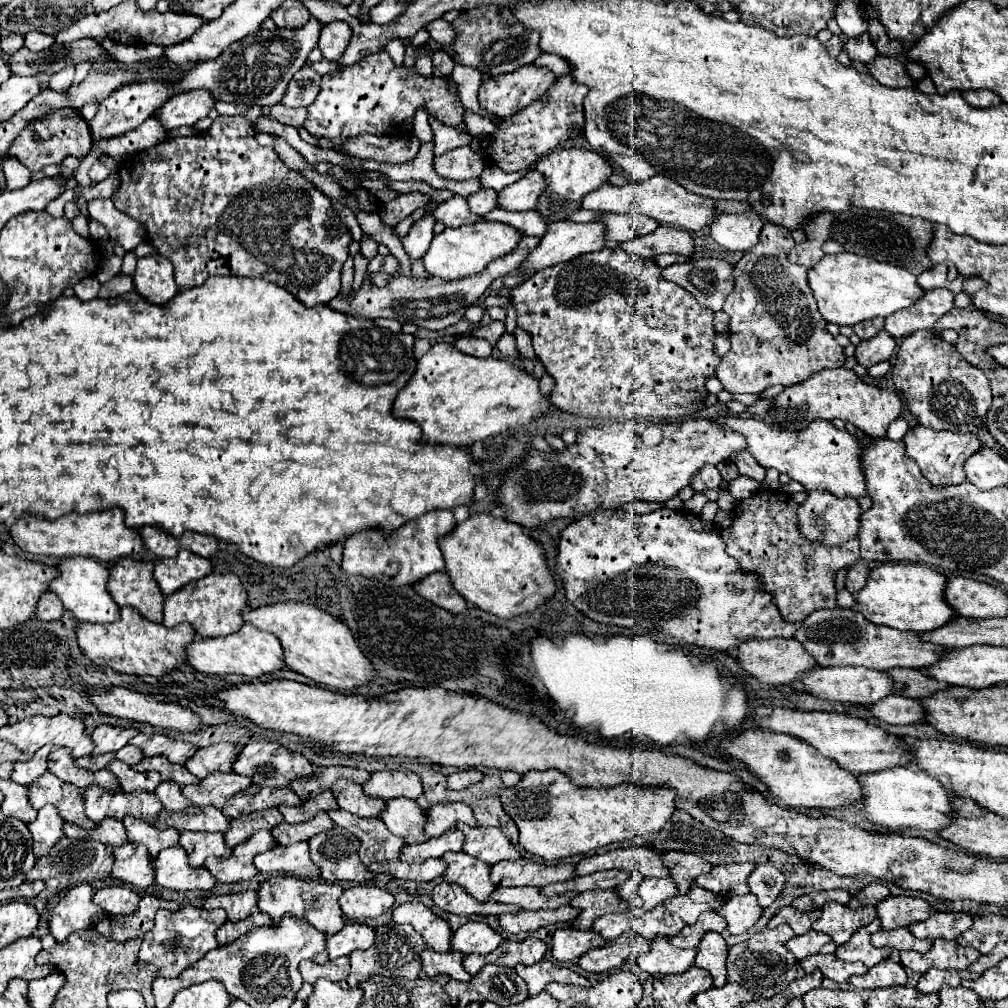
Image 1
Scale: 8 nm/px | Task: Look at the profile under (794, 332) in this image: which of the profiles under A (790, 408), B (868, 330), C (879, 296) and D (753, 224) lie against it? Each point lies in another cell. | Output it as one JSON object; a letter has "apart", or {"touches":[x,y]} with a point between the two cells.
{"A":{"touches":[813,374]},"B":"apart","C":{"touches":[815,297]},"D":{"touches":[757,242]}}

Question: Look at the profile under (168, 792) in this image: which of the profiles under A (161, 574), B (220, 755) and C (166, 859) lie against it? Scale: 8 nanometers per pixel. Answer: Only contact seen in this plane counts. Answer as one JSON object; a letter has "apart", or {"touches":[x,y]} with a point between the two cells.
{"A":"apart","B":"apart","C":"apart"}

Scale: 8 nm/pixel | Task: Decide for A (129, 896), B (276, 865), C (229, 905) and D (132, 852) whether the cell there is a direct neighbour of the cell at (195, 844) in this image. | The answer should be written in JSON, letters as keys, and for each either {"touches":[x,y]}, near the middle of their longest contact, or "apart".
{"A":"apart","B":"apart","C":"apart","D":"apart"}

